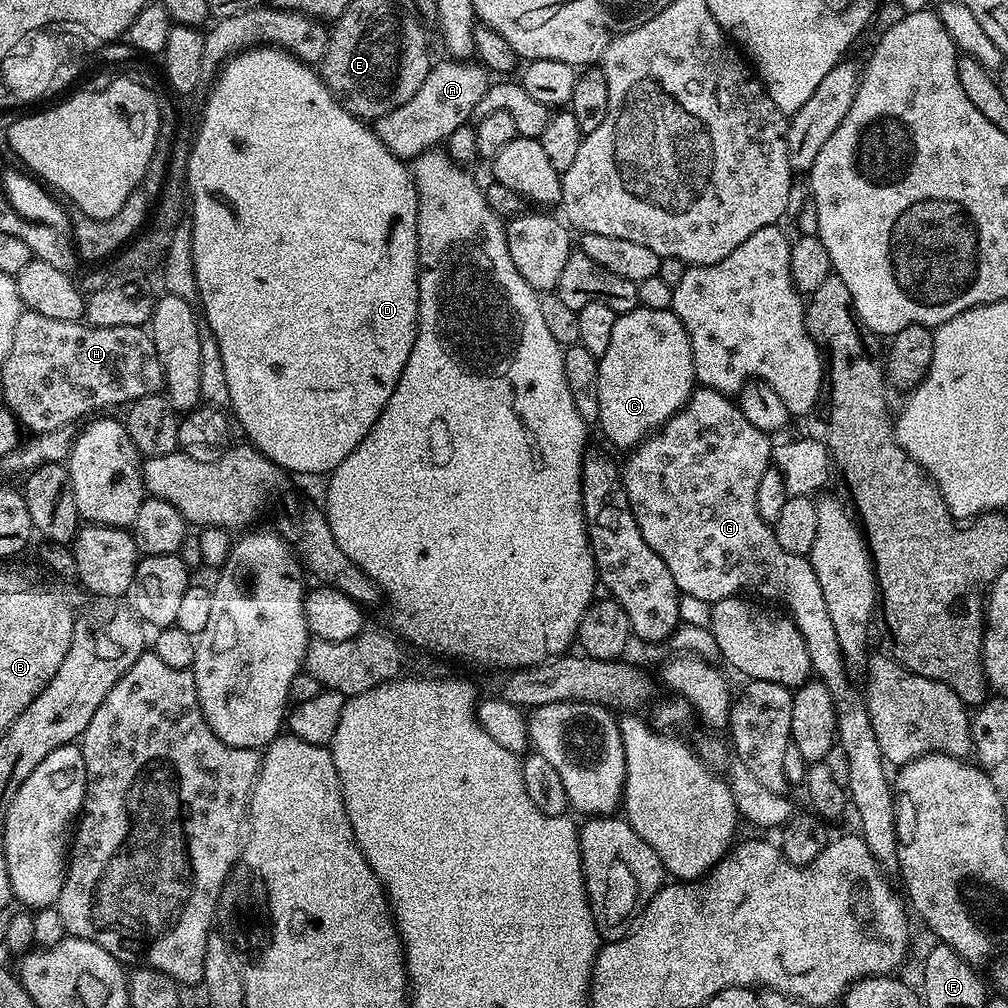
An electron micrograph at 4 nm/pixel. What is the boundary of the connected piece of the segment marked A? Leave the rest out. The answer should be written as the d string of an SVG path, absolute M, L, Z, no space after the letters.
M444 58L441 64L440 61L433 63L432 67L428 69L426 82L422 82L418 94L414 94L414 98L410 98L410 102L406 102L402 106L387 112L373 123L373 132L386 146L388 152L405 162L411 162L417 156L420 156L421 153L443 145L440 143L447 136L454 135L464 123L469 123L472 120L474 106L478 106L478 101L482 98L482 94L486 94L489 83L489 73L479 63L461 62L457 59Z

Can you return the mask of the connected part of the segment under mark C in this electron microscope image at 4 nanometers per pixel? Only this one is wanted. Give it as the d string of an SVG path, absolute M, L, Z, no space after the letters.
M639 307L619 313L610 334L610 346L606 346L606 354L599 357L599 361L598 428L604 431L605 438L614 447L624 448L623 450L635 448L645 436L655 432L674 413L679 412L692 397L694 385L697 383L690 338L671 308L650 310Z

